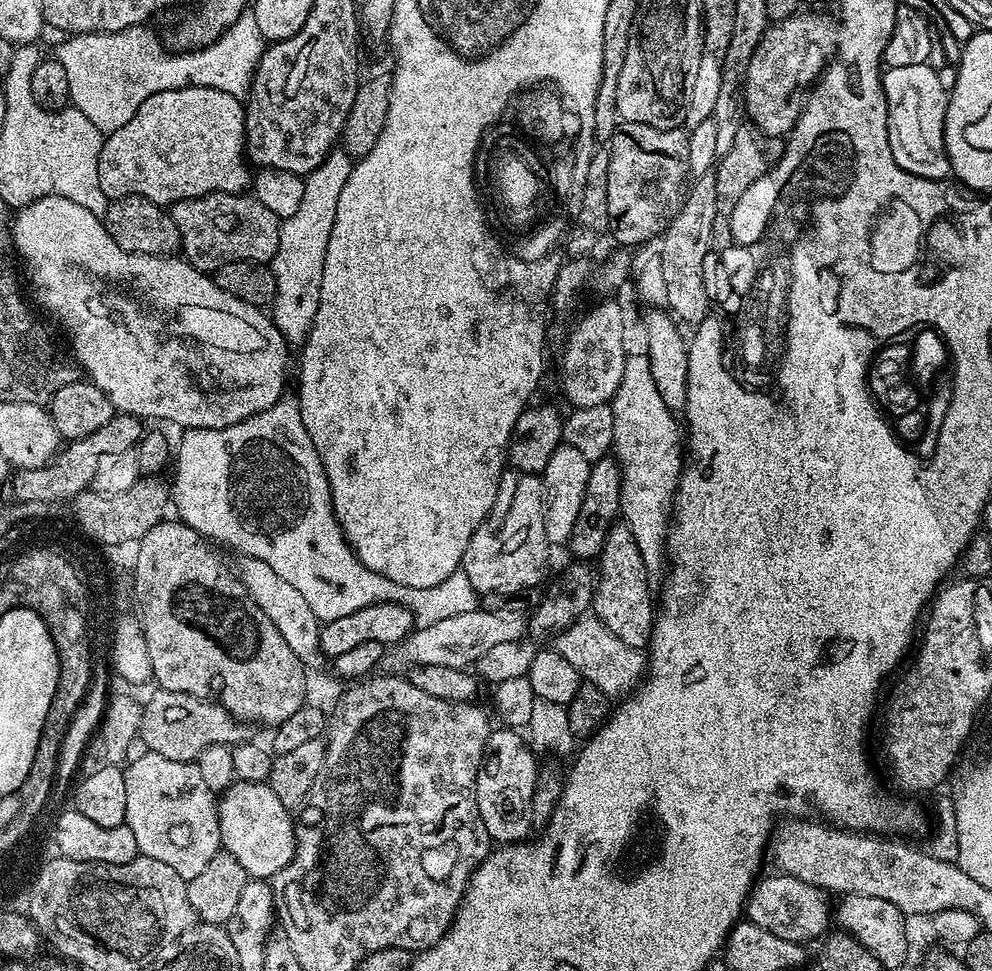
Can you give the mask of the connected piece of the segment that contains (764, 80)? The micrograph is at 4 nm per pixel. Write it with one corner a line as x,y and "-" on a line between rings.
801,10
795,16
769,23
744,79
744,110
755,128
771,136
787,137
798,122
806,90
811,89
824,65
833,59
837,39
837,21
816,12

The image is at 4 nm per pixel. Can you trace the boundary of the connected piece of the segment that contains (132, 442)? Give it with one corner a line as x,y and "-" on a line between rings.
117,414
112,417
102,430
94,430
81,440
73,440
63,450
56,453
51,464
41,468
26,468
17,471
10,480
10,491
17,496
17,501
34,500
55,506
59,500
71,502
79,492
87,492
92,487
94,476
98,474
101,463
114,454
126,454
133,451
143,438
146,428
139,416

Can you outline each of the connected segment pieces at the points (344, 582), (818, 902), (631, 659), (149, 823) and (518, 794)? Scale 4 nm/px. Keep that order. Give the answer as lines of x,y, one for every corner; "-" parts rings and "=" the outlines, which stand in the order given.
281,398
277,404
270,406
270,410
256,412
250,418
246,418
229,428
193,428
181,435
184,437
180,440
180,448
178,444
174,452
176,485
173,483
170,488
170,500
174,505
175,515
178,517
180,523
189,524
195,532
200,533
205,538
211,538
213,541
225,540
230,547
237,548
237,553
245,556
253,556
254,558
262,558
262,562
266,562
266,566
271,566
280,577
286,578
286,582
290,582
290,586
297,588
302,594
302,598
306,598
310,610
314,610
314,614
321,622
337,620
345,616
345,614
354,614
354,610
362,610
366,606
374,606
382,602
394,602
395,604
401,604
409,608
412,612
412,617
416,619
416,628
434,626
434,622
443,622
445,618
454,618
454,614
466,614
476,609
478,606
478,594
474,590
474,586
470,586
470,578
466,578
463,570
458,570
454,574
450,574
450,578
438,582
438,586
411,588
410,586
402,586
398,582
390,582
390,578
386,578
382,574
370,570
356,559
356,553
352,551
352,545
344,539
344,531
340,529
340,523
336,521
336,515
332,513
332,491
328,485
328,474
324,469
324,462
318,454
318,450
314,446
314,442
304,425
303,416
300,413
299,399
288,399
=
775,875
763,877
753,885
745,904
745,917
786,941
808,944
810,940
821,939
832,922
832,906
827,902
830,900
827,892
793,876
=
595,614
579,616
572,624
556,633
554,651
562,654
574,670
578,670
581,681
598,686
609,698
624,698
641,683
646,672
646,656
641,649
626,646
622,638
610,634
604,623
=
147,750
141,753
124,768
124,823
134,832
139,855
158,858
158,862
166,862
166,866
178,870
182,879
192,880
222,848
219,831
216,831
217,797
206,786
202,770
198,770
195,762
174,762
=
503,726
489,731
484,747
484,757
478,774
474,777
474,795
478,814
486,826
488,835
500,844
523,841
532,828
532,799
538,775
537,753
526,743
519,731

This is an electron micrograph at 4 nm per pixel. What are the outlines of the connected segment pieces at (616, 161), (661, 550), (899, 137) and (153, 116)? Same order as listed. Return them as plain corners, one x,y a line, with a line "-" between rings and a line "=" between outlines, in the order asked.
629,120
617,123
616,132
610,141
608,185
603,194
607,199
609,211
607,235
611,238
613,236
620,246
644,244
652,239
655,241
658,233
667,225
672,213
680,207
682,193
685,191
689,176
688,132
683,127
655,128
=
647,355
627,357
621,385
610,403
614,414
612,452
620,466
620,516
630,534
634,534
638,550
642,550
642,562
649,577
656,578
666,568
670,509
676,499
676,487
680,485
686,459
682,428
676,425
677,413
668,408
666,402
662,402
662,394
658,394
=
929,63
885,69
881,75
887,98
888,141
894,160
918,177
943,180
949,177
949,156
944,148
945,108
948,88
=
202,86
154,94
142,102
126,126
104,136
98,158
98,182
102,182
102,194
106,194
109,201
141,196
155,204
171,206
215,192
247,193
254,179
253,169
246,159
247,134
246,108
239,96

